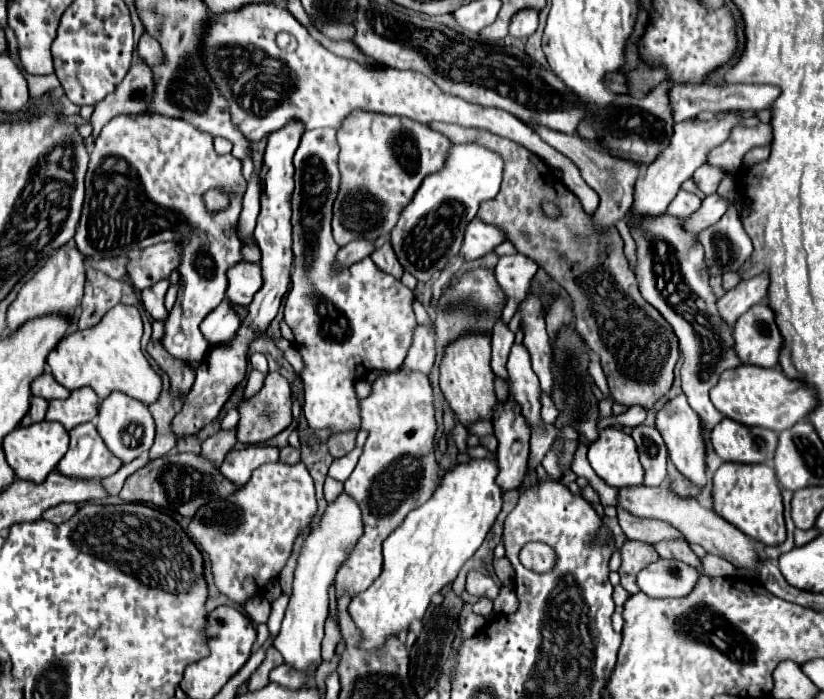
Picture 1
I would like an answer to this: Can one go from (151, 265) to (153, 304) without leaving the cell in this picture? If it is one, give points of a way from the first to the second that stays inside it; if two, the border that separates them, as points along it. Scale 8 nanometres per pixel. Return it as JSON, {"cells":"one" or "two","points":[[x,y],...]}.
{"cells":"two","points":[[138,293],[140,291],[143,291],[145,288],[153,286],[153,284],[156,284],[161,280],[169,279]]}

